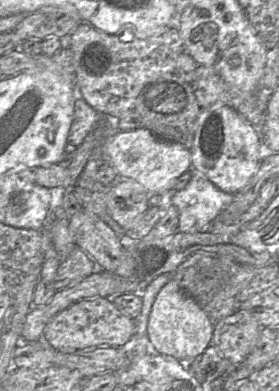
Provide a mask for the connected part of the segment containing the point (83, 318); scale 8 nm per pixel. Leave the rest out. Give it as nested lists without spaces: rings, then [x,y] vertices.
[[[95,297],[75,302],[61,310],[47,324],[43,338],[60,352],[75,352],[100,346],[122,347],[135,332],[135,319],[124,315],[110,298]]]

